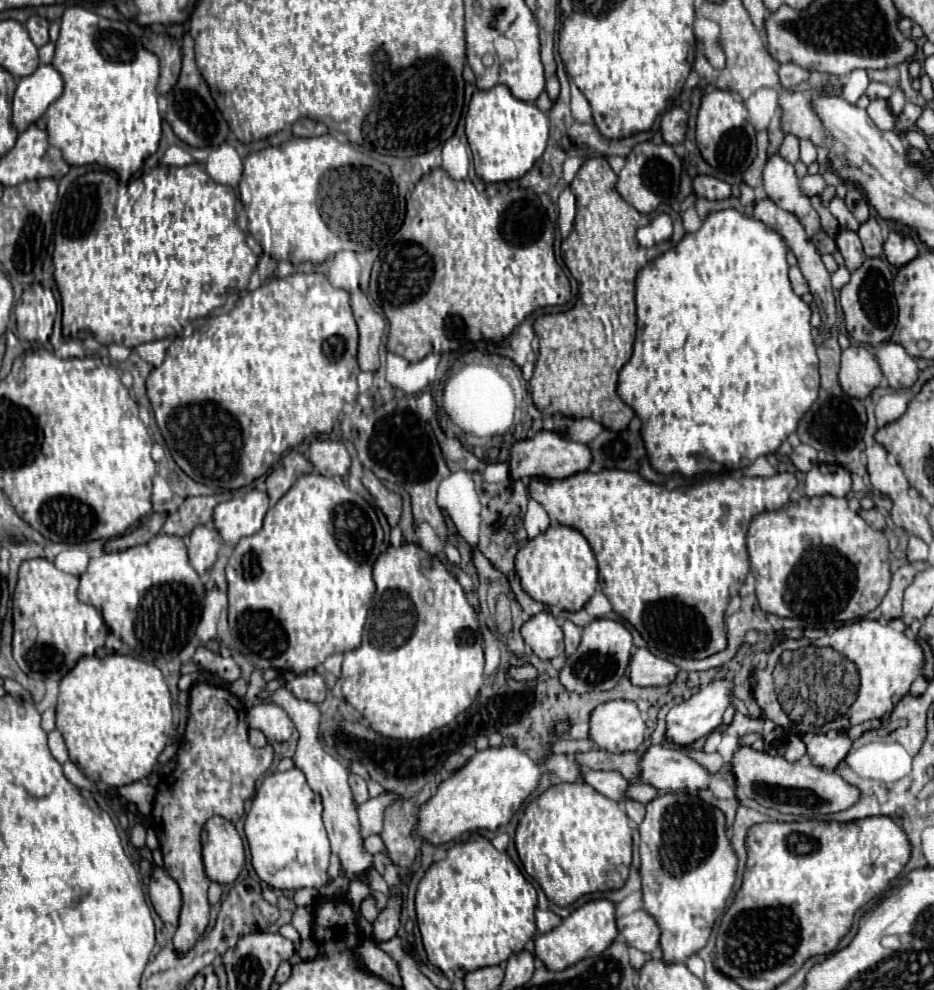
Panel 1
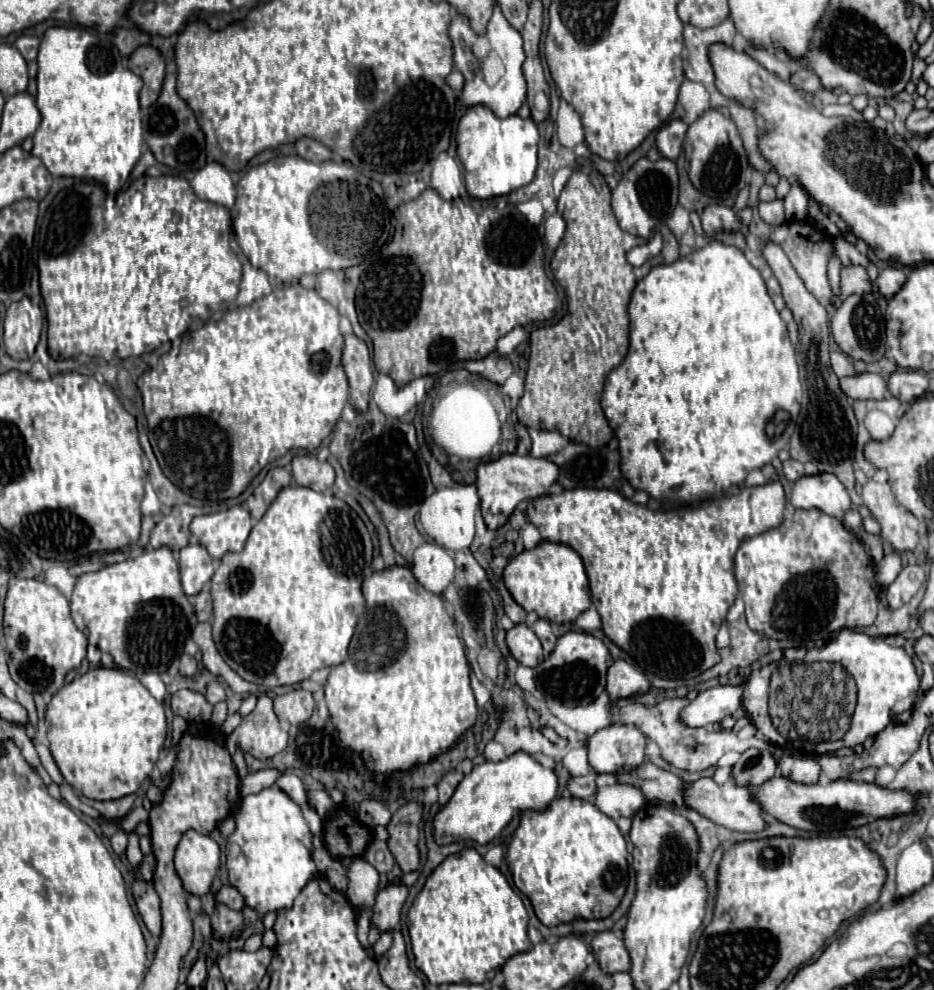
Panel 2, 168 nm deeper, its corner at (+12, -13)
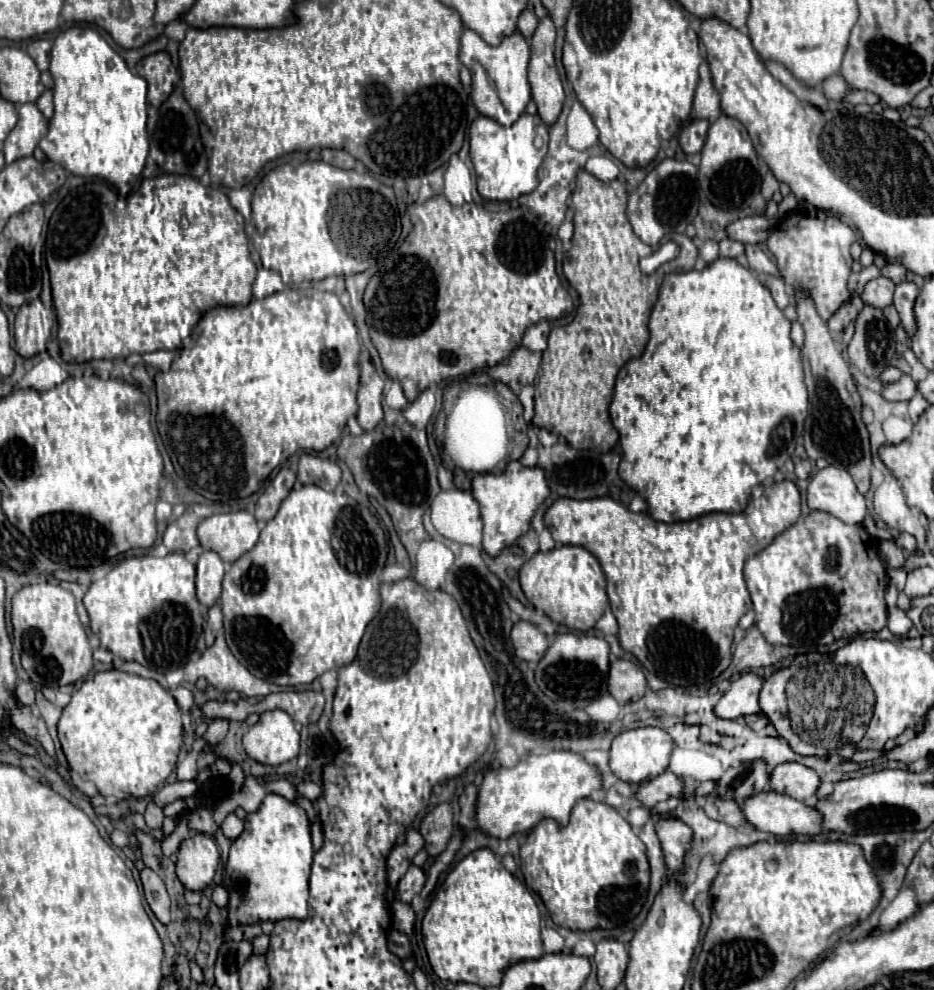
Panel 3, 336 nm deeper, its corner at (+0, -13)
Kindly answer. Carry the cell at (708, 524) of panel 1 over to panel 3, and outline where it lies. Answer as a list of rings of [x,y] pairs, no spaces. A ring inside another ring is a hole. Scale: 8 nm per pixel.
[[[791,480],[765,488],[761,498],[753,498],[741,514],[711,512],[689,522],[657,522],[647,512],[631,512],[621,502],[603,496],[591,500],[559,498],[545,514],[545,526],[559,544],[587,548],[607,576],[607,596],[613,616],[619,622],[619,642],[651,674],[673,686],[707,684],[731,664],[733,630],[747,612],[749,592],[743,578],[745,560],[767,548],[777,534],[787,530],[801,514],[801,496]]]

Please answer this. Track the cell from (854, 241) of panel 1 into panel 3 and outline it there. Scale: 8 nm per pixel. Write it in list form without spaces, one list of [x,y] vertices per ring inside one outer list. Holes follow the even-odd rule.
[[[875,278],[871,280],[863,294],[861,294],[861,300],[869,306],[875,306],[875,308],[885,308],[885,306],[891,306],[893,304],[893,292],[895,292],[895,284],[889,280],[889,278]]]

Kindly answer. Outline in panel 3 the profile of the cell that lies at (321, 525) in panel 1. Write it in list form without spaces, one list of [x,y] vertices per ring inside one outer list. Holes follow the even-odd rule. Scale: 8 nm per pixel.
[[[297,484],[283,500],[275,518],[261,530],[255,548],[245,552],[225,572],[219,606],[225,616],[229,650],[253,676],[279,686],[311,684],[323,672],[351,664],[367,624],[381,606],[379,576],[385,558],[385,534],[369,508],[357,504],[347,494],[327,492],[313,484]]]

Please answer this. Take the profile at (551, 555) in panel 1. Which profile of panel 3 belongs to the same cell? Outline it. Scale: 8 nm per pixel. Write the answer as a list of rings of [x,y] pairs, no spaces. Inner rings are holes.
[[[557,546],[549,552],[537,552],[519,570],[519,580],[527,600],[537,610],[543,610],[553,622],[571,630],[591,630],[609,608],[601,564],[589,550],[581,546]]]

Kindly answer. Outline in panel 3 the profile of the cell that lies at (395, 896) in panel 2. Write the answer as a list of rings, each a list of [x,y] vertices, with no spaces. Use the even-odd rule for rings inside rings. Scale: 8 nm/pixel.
[[[411,866],[407,874],[401,878],[395,894],[401,902],[411,902],[411,898],[421,892],[423,884],[425,884],[425,872],[419,866]]]

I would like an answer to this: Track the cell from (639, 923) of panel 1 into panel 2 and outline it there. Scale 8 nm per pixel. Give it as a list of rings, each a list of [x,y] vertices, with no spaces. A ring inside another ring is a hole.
[[[605,930],[597,934],[591,942],[593,952],[599,960],[599,966],[613,974],[613,972],[629,972],[631,968],[631,956],[623,942],[623,938],[611,930]]]

